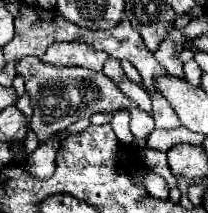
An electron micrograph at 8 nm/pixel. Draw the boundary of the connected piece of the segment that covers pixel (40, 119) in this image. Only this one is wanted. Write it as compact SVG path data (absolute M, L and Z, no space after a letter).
M32 57L32 63L28 67L16 65L16 71L26 81L26 93L32 101L30 105L34 111L30 129L36 133L40 143L48 141L52 137L52 133L66 129L68 125L76 123L78 119L90 117L98 111L116 111L118 107L126 107L130 111L130 115L134 119L130 123L130 129L136 139L146 139L154 131L154 119L148 113L140 113L104 73L88 71L84 67L54 67L36 57Z

